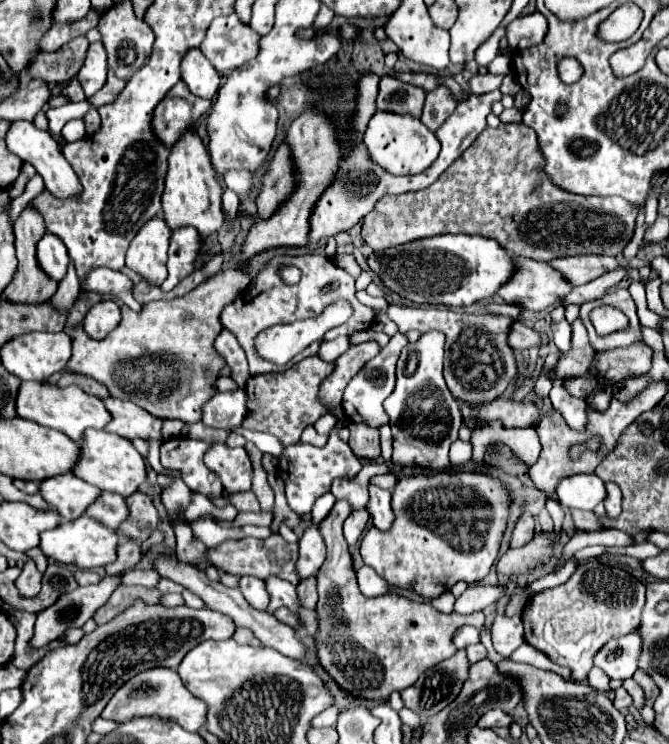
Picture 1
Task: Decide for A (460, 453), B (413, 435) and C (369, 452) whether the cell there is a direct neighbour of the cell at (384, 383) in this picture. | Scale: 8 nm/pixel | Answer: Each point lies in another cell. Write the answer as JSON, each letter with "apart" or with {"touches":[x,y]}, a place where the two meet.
{"A":"apart","B":{"touches":[394,384]},"C":{"touches":[364,423]}}

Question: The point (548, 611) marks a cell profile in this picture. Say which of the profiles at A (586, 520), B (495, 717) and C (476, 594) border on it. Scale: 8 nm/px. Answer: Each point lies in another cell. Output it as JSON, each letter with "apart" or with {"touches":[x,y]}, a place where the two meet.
{"A":"apart","B":"apart","C":"apart"}

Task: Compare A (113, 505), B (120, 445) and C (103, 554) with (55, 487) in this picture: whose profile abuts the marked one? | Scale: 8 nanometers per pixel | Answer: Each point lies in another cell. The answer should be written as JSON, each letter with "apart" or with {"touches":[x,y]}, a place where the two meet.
{"A":{"touches":[92,502]},"B":{"touches":[87,482]},"C":{"touches":[74,518]}}

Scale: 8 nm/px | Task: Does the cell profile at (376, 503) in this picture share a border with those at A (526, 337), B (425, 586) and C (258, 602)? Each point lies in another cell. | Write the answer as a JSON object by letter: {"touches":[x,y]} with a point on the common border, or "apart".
{"A":"apart","B":{"touches":[393,519]},"C":"apart"}

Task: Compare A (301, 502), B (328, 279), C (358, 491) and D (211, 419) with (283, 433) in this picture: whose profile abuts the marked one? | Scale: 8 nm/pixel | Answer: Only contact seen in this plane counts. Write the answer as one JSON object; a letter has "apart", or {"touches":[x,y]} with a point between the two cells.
{"A":{"touches":[292,444]},"B":{"touches":[286,368]},"C":"apart","D":{"touches":[246,406]}}

